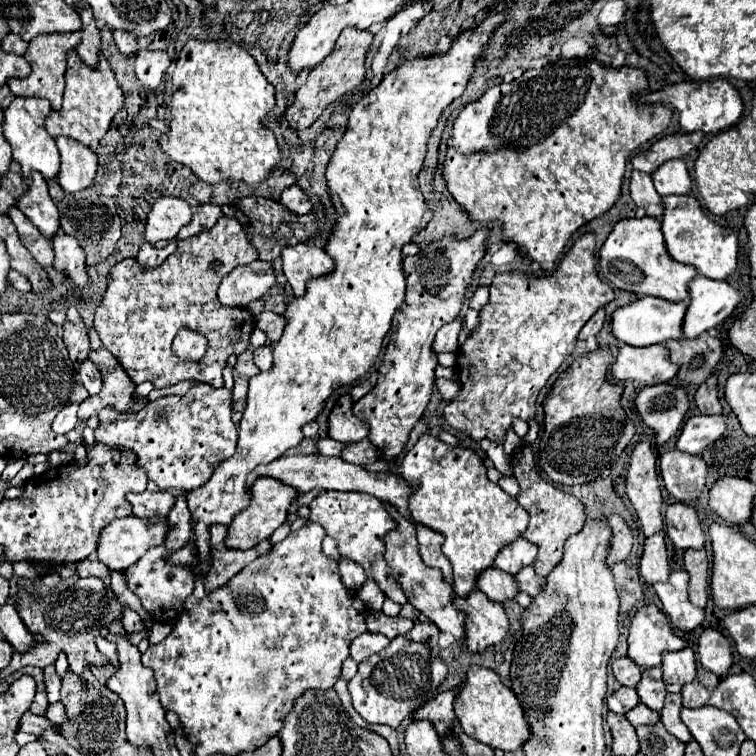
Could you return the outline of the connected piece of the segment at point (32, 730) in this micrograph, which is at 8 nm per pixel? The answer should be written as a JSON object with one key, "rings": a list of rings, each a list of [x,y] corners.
{"rings":[[[27,710],[25,716],[23,716],[23,720],[21,720],[21,724],[19,724],[19,730],[21,730],[21,732],[29,732],[29,734],[33,734],[37,740],[41,740],[45,730],[55,730],[55,732],[59,734],[61,726],[59,726],[59,724],[53,724],[53,722],[51,722],[49,718],[45,718],[45,716],[37,716],[37,714],[33,714],[33,712]]]}

